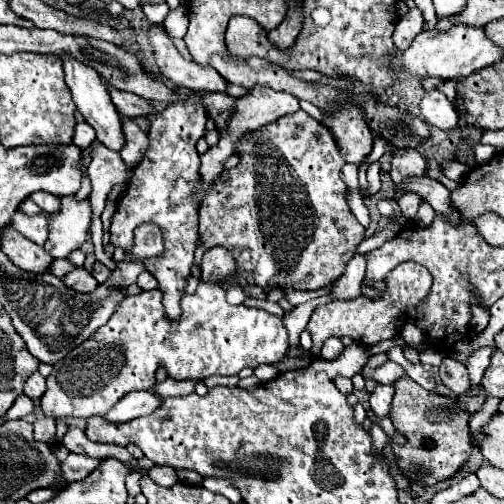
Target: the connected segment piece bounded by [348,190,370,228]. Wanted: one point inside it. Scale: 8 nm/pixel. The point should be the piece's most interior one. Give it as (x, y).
(355, 200)

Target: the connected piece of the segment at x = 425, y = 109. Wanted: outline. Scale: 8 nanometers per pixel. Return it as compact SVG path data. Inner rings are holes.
M432 90L424 94L420 102L420 116L430 126L442 130L450 130L458 126L458 112L454 110L454 104L440 90Z

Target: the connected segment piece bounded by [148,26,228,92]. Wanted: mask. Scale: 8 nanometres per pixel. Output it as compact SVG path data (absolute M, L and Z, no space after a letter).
M152 26L148 32L150 44L156 52L156 62L160 72L172 80L178 88L188 90L204 90L204 92L224 92L228 88L228 82L210 66L200 66L194 62L188 62L180 56L168 34L160 26Z

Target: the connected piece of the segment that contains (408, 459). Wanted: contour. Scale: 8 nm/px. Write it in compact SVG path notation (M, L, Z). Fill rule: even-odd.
M408 376L394 382L394 400L390 408L390 418L394 428L406 438L404 444L392 442L392 454L396 458L402 474L416 484L434 486L442 480L452 478L462 464L470 458L472 438L470 438L470 412L462 410L460 404L450 396L440 396L428 392Z

